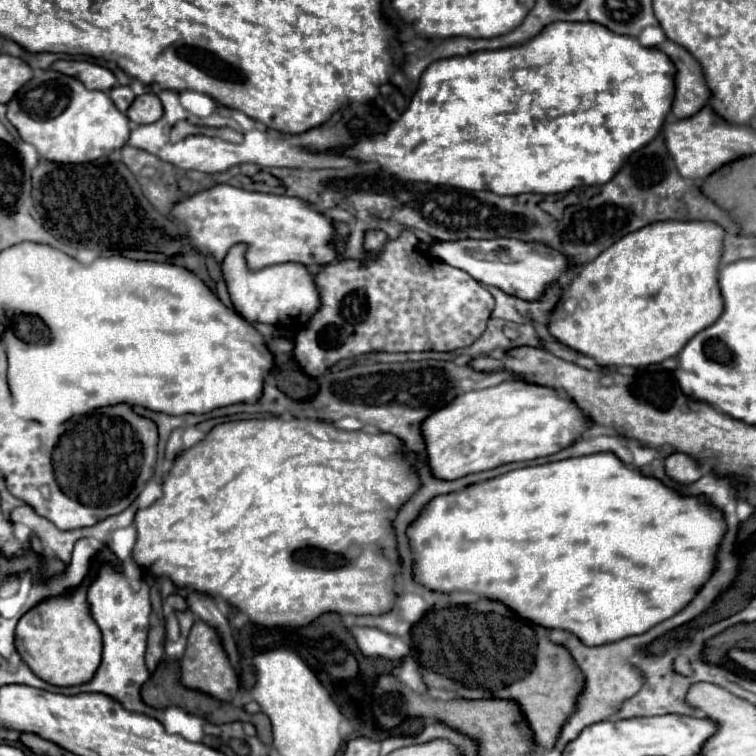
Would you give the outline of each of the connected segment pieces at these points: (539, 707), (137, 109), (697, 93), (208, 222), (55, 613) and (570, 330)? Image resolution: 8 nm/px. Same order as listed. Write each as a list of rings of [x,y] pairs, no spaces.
[[[536,626],[536,640],[534,642],[538,642],[538,660],[534,662],[534,668],[528,672],[528,676],[518,680],[518,682],[512,682],[510,686],[494,690],[498,694],[492,696],[492,698],[512,700],[518,704],[520,714],[526,720],[526,724],[534,736],[534,744],[538,748],[552,748],[554,746],[554,742],[558,738],[558,730],[562,728],[564,720],[574,712],[576,694],[582,690],[582,684],[584,684],[582,672],[578,670],[576,662],[568,654],[568,650],[562,648],[560,644],[550,642],[546,638],[546,634],[548,634],[548,630]]]
[[[146,92],[146,94],[138,96],[138,98],[132,102],[132,106],[130,106],[130,110],[128,110],[126,114],[128,114],[128,118],[130,118],[132,122],[136,122],[136,124],[152,124],[152,122],[156,122],[158,118],[162,118],[164,106],[162,106],[162,102],[160,102],[160,98],[158,98],[156,94]]]
[[[664,40],[656,48],[662,50],[676,66],[676,80],[674,80],[676,94],[674,94],[672,114],[676,118],[688,118],[696,114],[702,106],[706,106],[710,96],[700,64],[694,58],[694,66],[692,66],[692,54],[670,40]]]
[[[218,184],[174,202],[170,216],[186,226],[190,246],[206,250],[216,264],[224,262],[234,244],[248,246],[244,258],[250,270],[260,270],[282,262],[326,264],[336,258],[336,252],[330,246],[330,220],[298,198],[248,192],[228,184]]]
[[[82,582],[72,594],[68,596],[60,596],[60,598],[50,598],[38,606],[34,606],[30,612],[26,612],[18,626],[16,626],[16,650],[20,654],[20,658],[24,660],[24,664],[44,682],[52,684],[52,686],[78,686],[78,684],[86,684],[88,680],[92,680],[92,676],[96,674],[98,666],[100,666],[100,658],[102,658],[102,636],[100,636],[100,628],[96,626],[96,622],[92,620],[90,612],[88,612],[88,602],[86,602],[86,586],[88,582]]]
[[[666,220],[630,232],[596,260],[584,264],[564,288],[566,298],[576,300],[576,310],[562,318],[554,314],[548,322],[550,334],[564,346],[594,358],[600,366],[648,366],[672,358],[682,346],[722,314],[722,296],[718,290],[718,266],[722,256],[724,230],[714,222],[678,222]]]

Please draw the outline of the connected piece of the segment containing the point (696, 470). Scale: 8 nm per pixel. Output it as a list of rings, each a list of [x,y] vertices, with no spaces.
[[[672,454],[666,458],[666,474],[674,482],[692,484],[704,476],[704,468],[686,454]]]

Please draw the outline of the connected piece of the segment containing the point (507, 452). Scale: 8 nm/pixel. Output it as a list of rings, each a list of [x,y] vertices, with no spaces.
[[[508,380],[492,388],[456,396],[456,400],[424,418],[420,432],[432,474],[438,480],[458,480],[508,462],[550,456],[570,446],[590,426],[592,422],[582,416],[578,406],[562,398],[554,388]]]

